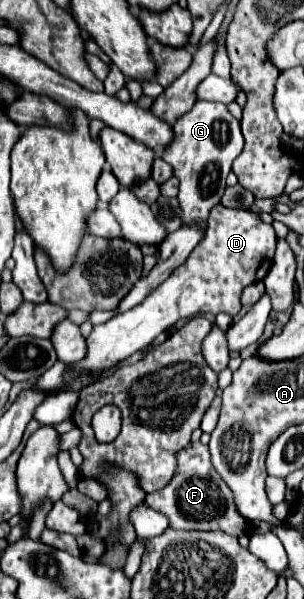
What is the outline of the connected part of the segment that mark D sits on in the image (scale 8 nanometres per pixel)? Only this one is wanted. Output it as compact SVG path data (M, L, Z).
M223 204L213 206L205 238L195 246L193 254L189 254L189 258L133 310L127 310L125 314L119 314L109 322L95 326L93 332L85 338L85 358L69 364L69 370L89 370L95 374L103 372L147 346L163 330L175 326L179 320L197 316L201 312L225 312L229 316L235 316L241 310L239 296L243 288L247 284L263 280L269 272L269 266L273 264L275 244L277 236L273 226L261 222L255 212L243 208L227 208Z

